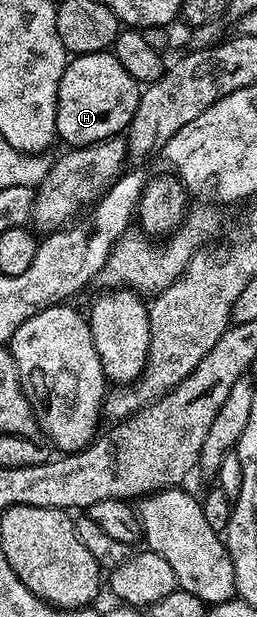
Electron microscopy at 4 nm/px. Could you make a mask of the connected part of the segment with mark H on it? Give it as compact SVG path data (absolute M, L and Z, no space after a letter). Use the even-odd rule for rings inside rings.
M95 52L72 56L64 68L58 86L58 102L56 103L56 134L61 141L65 140L72 148L85 148L88 144L97 144L103 140L111 140L127 129L134 118L140 101L141 85L136 83L130 74L126 74L122 62L111 52Z

